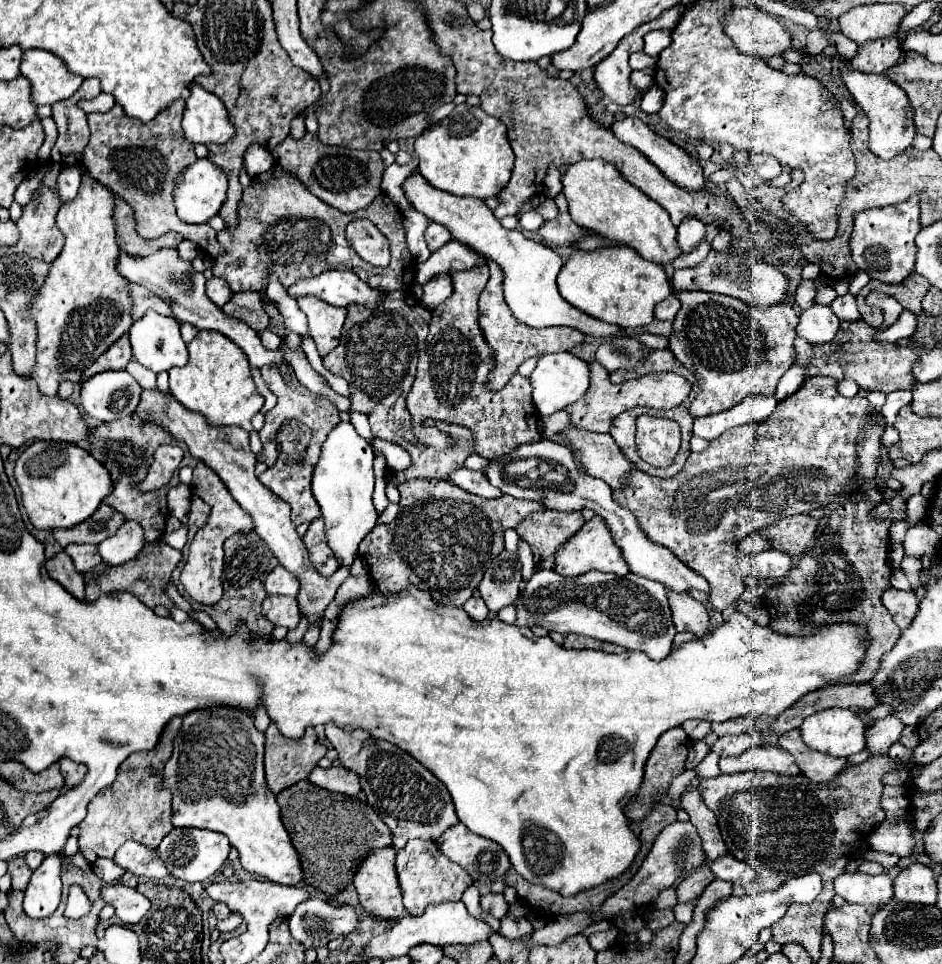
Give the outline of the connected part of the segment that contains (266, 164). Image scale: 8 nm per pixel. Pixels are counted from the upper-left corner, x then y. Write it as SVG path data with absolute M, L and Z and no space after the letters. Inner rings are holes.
M252 145L248 147L248 155L244 159L244 169L248 175L256 175L256 173L264 173L274 165L274 157L270 157L270 151L262 149L260 145Z

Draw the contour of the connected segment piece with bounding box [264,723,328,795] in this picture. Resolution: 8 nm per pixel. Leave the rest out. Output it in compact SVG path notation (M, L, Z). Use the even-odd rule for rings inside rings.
M270 723L270 727L266 729L264 765L266 765L266 783L272 789L272 793L276 795L294 783L308 779L308 775L318 765L318 761L322 757L326 757L326 751L328 749L318 741L316 731L312 727L308 727L300 739L284 739L284 735L280 735L280 729L276 727L276 723Z

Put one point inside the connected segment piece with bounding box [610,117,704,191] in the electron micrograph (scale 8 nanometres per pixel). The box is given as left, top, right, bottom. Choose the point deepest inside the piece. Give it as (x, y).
(675, 163)

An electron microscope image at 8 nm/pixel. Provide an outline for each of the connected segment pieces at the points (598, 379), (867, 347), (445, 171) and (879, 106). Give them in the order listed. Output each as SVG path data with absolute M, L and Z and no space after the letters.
M592 361L590 367L592 367L592 379L590 379L590 387L588 387L586 395L566 409L572 413L572 425L580 431L608 433L614 417L636 405L650 405L658 411L678 407L692 389L692 383L676 373L650 373L650 375L644 375L638 379L630 379L626 383L614 385L608 379L608 371L598 361Z
M842 321L840 331L832 343L816 345L814 347L814 361L808 367L808 375L828 375L838 381L852 379L860 387L870 391L896 391L906 389L910 391L916 385L916 377L912 375L912 367L918 355L908 346L876 345L872 343L874 329L864 321Z
M456 107L450 117L416 137L414 147L414 153L420 159L418 171L430 185L452 195L484 201L498 195L504 189L504 183L510 181L514 153L506 135L506 125L500 119L486 115L480 107Z
M828 45L824 49L824 53L832 59L840 61L840 77L842 77L844 85L848 87L854 101L862 107L862 111L870 119L870 125L868 125L868 129L870 129L870 149L882 159L892 159L898 153L902 153L906 147L910 147L912 139L916 135L916 127L914 127L914 121L912 121L912 107L908 103L906 93L896 83L892 83L886 75L862 73L862 71L852 69L848 65L848 61L838 55L834 45Z

